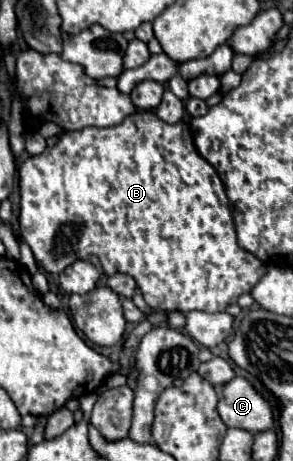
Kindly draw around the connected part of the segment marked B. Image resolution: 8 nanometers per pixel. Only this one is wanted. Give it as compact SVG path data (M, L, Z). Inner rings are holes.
M137 111L115 127L67 131L55 147L21 163L19 189L19 233L47 273L59 275L77 257L97 255L107 275L131 275L155 311L225 311L267 273L261 259L237 245L225 187L213 165L197 153L191 129L183 121L165 125L153 111Z

